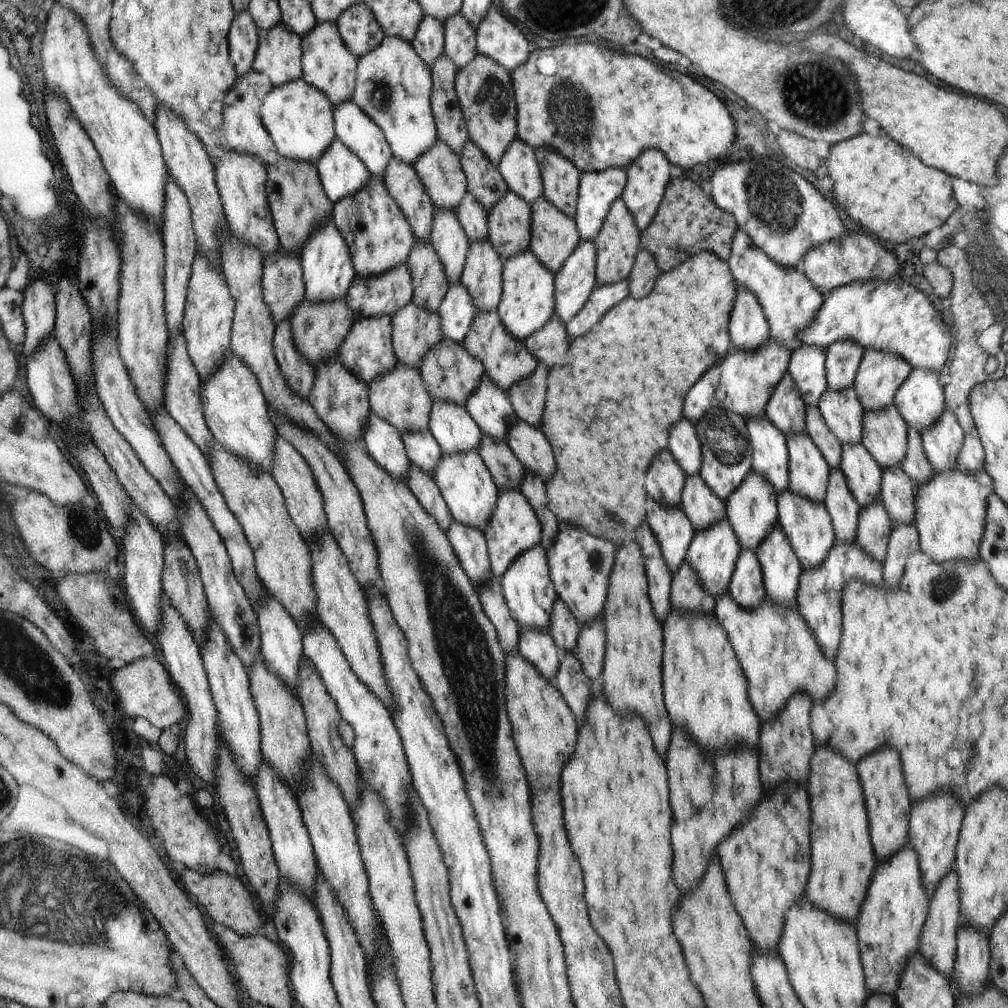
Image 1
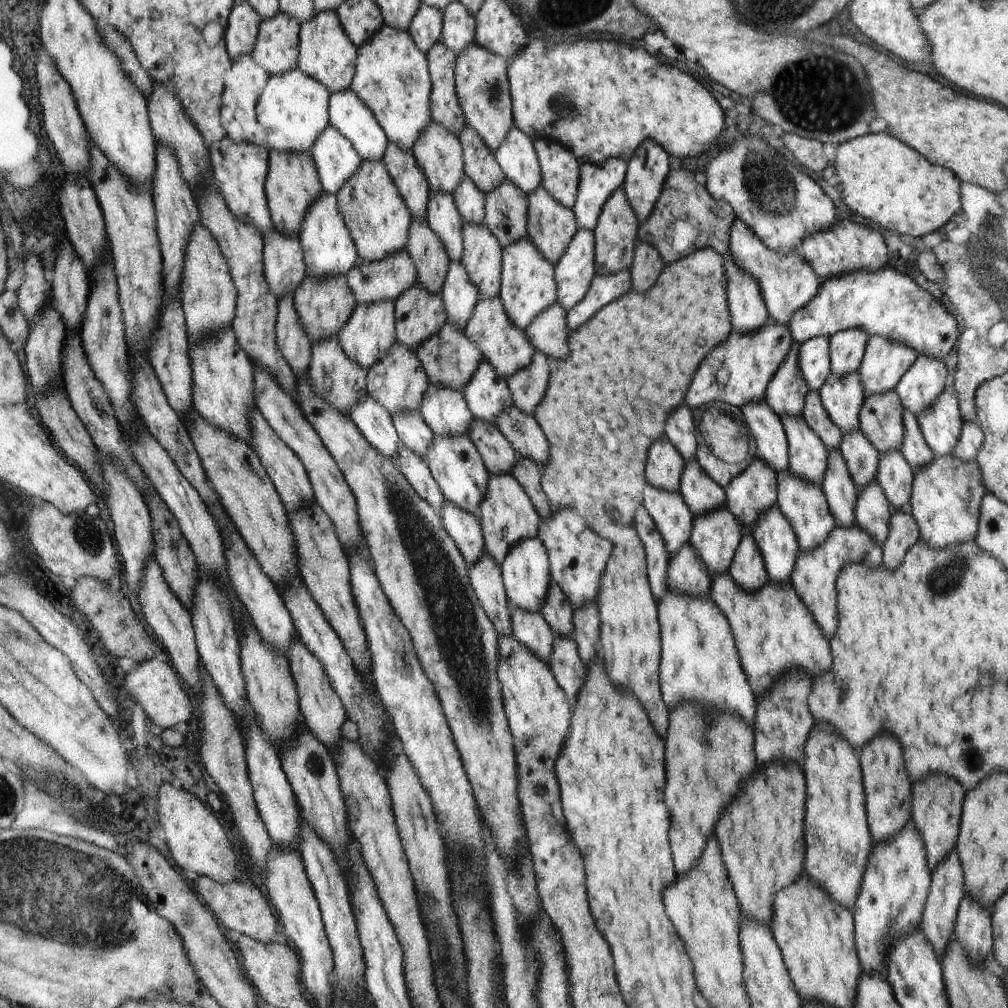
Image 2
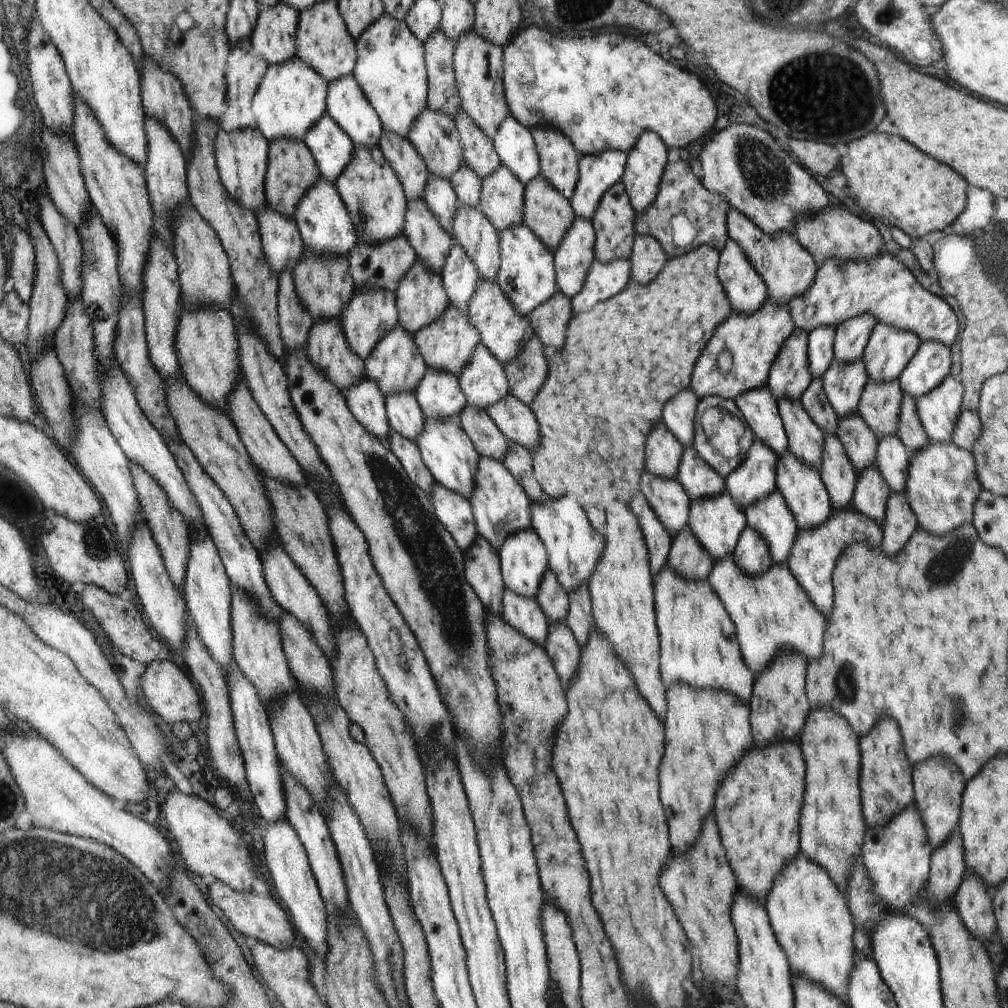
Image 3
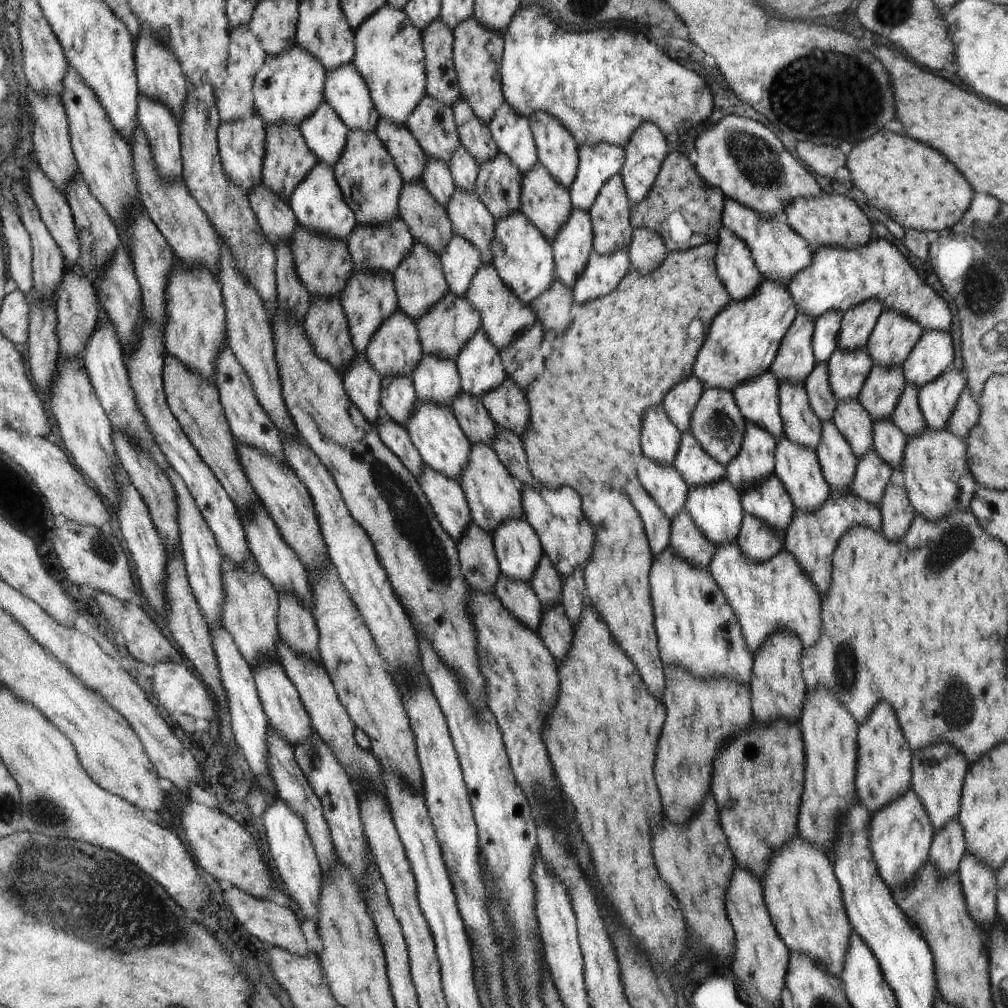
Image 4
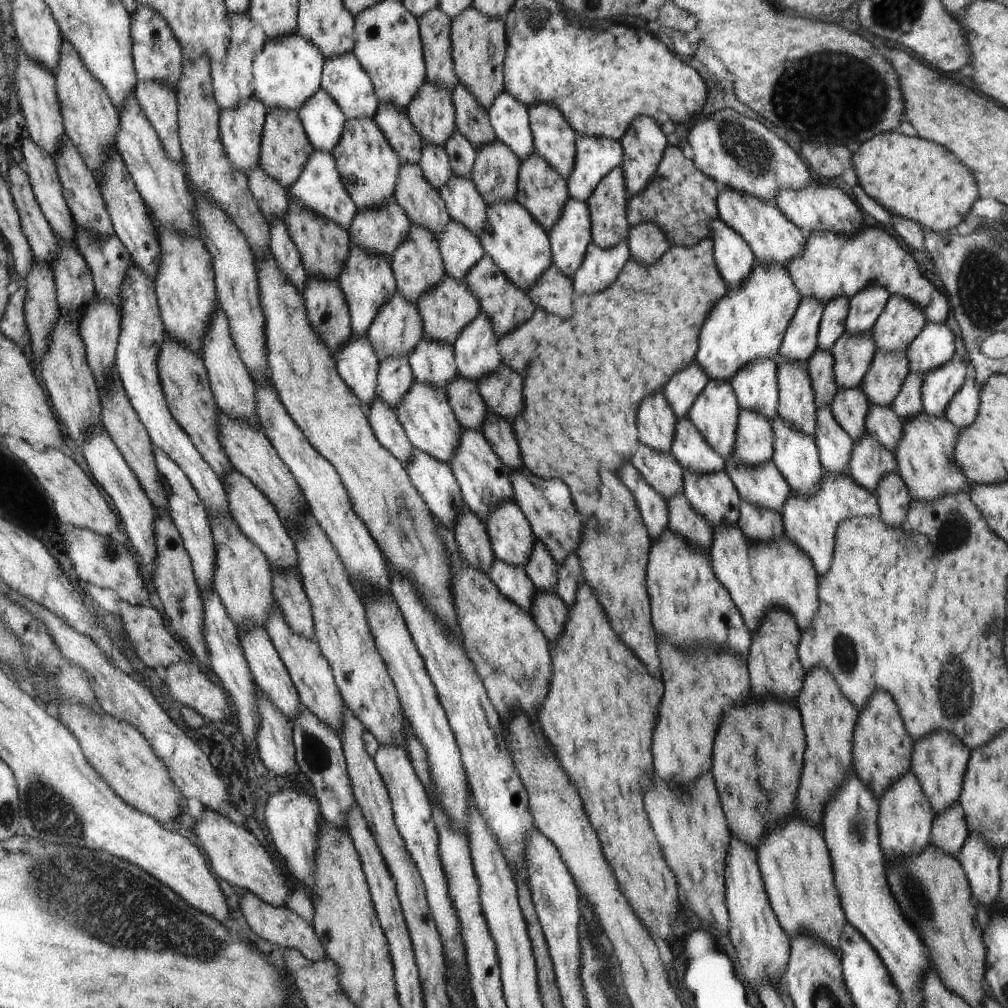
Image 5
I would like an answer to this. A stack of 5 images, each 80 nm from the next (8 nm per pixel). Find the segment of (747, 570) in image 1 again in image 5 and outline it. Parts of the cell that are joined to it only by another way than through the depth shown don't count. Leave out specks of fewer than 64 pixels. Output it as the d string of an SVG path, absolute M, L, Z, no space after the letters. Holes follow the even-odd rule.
M743 498L739 504L737 525L749 540L755 543L761 543L762 541L767 541L784 534L783 518L780 513L766 507L757 507L754 503L747 503Z

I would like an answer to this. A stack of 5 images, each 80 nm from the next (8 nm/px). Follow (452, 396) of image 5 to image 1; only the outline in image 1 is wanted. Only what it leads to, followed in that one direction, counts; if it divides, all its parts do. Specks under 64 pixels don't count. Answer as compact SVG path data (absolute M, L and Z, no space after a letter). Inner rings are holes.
M483 434L482 446L477 448L498 490L518 489L524 465L516 458L507 442Z

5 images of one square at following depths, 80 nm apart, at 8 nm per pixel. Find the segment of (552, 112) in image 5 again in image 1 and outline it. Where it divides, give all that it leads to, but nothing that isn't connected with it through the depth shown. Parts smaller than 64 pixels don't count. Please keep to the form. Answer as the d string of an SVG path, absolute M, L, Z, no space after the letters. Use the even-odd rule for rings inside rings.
M536 147L534 151L542 166L544 198L551 201L563 213L574 218L578 186L582 186L578 168L558 151L551 151L546 147Z

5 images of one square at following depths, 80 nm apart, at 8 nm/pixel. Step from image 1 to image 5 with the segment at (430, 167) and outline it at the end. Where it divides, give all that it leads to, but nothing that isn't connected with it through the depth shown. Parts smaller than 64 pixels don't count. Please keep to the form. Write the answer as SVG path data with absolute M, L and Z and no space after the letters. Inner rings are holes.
M426 78L420 92L407 106L408 118L424 142L448 143L456 132L454 97L447 88L428 83Z

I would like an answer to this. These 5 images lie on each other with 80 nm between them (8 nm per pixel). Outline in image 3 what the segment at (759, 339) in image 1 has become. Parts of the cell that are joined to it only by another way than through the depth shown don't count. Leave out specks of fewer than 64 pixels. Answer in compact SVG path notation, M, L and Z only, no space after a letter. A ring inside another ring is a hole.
M729 236L719 260L724 260L719 264L719 280L724 280L727 296L732 296L731 307L736 313L755 313L767 299L767 288L747 254Z

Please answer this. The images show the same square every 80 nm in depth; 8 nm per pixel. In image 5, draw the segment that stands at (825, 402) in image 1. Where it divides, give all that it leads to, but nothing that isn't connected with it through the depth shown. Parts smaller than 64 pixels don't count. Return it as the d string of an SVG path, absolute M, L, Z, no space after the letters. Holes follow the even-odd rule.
M844 333L831 348L834 376L839 387L861 387L877 352L870 333Z

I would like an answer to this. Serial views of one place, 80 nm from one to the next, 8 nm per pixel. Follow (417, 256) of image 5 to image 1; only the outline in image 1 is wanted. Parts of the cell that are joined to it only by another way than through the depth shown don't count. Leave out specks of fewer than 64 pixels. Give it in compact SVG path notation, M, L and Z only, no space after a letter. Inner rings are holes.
M411 301L391 316L395 356L400 363L418 369L428 352L444 339L438 311L432 312Z

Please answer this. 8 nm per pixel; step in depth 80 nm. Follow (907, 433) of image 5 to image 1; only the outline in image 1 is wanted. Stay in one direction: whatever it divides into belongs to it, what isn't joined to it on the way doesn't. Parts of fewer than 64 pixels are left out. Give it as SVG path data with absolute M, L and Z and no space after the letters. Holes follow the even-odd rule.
M958 468L951 471L936 471L916 490L913 522L919 532L920 549L934 562L943 563L956 559L978 559L979 544L985 527L987 500L993 493L993 482L984 469L975 473L962 472Z

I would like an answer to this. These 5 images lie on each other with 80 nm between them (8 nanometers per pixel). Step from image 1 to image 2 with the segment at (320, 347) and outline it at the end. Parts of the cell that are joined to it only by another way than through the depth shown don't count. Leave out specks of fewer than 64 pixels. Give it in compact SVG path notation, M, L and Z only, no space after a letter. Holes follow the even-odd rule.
M346 275L329 277L304 276L293 292L294 308L311 340L311 346L320 339L331 337L342 330L355 310L356 296L353 293Z

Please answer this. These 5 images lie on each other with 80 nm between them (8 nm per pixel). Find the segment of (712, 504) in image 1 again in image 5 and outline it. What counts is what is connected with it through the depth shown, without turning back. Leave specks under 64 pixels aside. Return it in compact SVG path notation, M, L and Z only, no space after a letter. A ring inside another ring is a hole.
M688 416L676 421L671 453L684 470L708 474L726 470L723 456L707 443Z

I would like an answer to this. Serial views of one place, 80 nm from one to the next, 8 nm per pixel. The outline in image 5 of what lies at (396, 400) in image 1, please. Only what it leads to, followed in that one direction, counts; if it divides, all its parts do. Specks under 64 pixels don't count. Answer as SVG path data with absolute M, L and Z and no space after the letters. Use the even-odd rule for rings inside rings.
M400 293L380 312L380 320L371 324L367 336L380 360L394 355L407 357L416 350L424 332L423 317L417 305Z

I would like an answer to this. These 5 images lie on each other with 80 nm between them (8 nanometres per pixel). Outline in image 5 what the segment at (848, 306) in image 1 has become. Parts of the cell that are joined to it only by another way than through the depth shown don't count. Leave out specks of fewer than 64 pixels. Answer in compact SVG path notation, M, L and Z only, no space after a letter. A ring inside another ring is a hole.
M872 224L851 235L813 230L807 236L806 250L786 266L802 297L816 297L826 304L839 296L851 299L866 288L878 285L886 287L890 296L900 295L920 305L927 314L928 323L946 322L946 297L918 272L918 264L912 254L904 250L882 226Z

